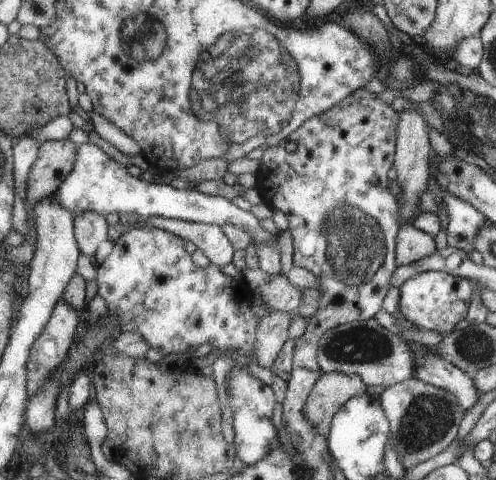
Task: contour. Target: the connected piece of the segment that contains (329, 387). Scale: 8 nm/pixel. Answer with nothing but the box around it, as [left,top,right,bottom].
[305,372,367,439]

